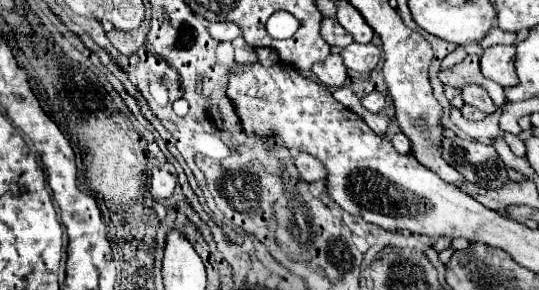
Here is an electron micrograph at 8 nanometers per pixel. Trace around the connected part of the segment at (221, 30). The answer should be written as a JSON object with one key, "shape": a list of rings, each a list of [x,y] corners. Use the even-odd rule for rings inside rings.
{"shape":[[[210,23],[208,33],[218,41],[232,41],[240,35],[240,29],[236,23]]]}

